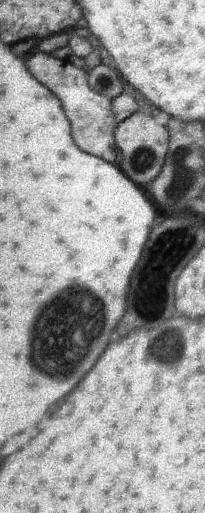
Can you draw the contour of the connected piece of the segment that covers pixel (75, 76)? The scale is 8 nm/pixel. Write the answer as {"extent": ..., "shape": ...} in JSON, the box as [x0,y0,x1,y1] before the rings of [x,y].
{"extent":[25,53,118,163],"shape":[[[35,53],[25,61],[31,75],[48,87],[61,102],[64,114],[71,124],[71,135],[76,146],[85,153],[100,157],[109,163],[117,163],[118,150],[115,146],[114,131],[117,127],[111,102],[107,96],[94,92],[88,84],[88,73],[76,68],[68,61],[61,61],[46,53]]]}

